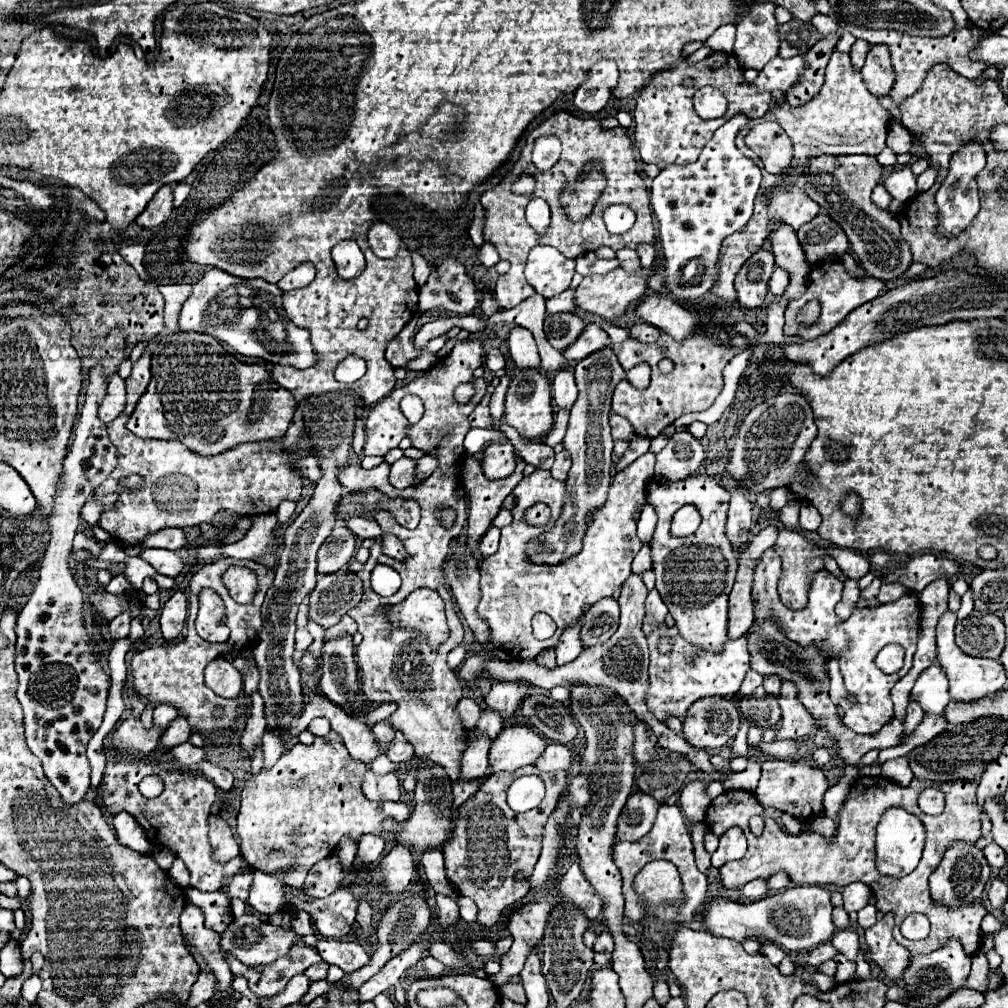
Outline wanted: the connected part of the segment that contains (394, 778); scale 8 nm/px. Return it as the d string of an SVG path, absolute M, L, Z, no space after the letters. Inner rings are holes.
M367 770L363 778L363 794L369 800L383 802L383 800L399 800L401 798L401 782L399 772L389 772L385 776L377 776L371 770Z

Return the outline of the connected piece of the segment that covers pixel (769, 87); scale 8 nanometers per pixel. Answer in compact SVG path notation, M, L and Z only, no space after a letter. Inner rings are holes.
M793 56L793 58L773 58L757 76L753 82L753 88L757 92L787 92L797 84L797 80L805 72L805 56Z

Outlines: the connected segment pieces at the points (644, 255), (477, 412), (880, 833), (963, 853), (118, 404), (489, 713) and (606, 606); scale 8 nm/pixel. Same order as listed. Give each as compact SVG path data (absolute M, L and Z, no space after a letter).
M641 244L641 248L637 248L637 254L641 258L641 266L643 268L649 268L655 260L655 248L649 246L649 244Z
M485 396L481 402L479 402L479 406L471 412L471 416L469 416L469 424L473 426L473 428L487 428L487 426L491 426L491 418L489 418L489 396Z
M889 808L885 816L881 816L876 827L877 847L876 847L876 868L881 875L907 876L909 872L915 870L915 866L921 860L923 852L923 842L925 842L925 828L921 820L917 820L915 814L905 812L901 808Z
M957 842L951 848L947 848L939 868L929 878L933 902L939 906L947 906L947 908L959 908L965 904L973 904L983 896L983 890L989 882L989 874L991 874L991 868L987 864L983 852L979 848L975 848L973 844Z
M113 374L109 378L109 388L107 388L107 398L99 406L99 418L111 422L121 410L125 408L125 380L119 374Z
M483 710L481 718L479 718L479 724L477 724L477 732L481 732L483 736L489 736L493 740L501 732L501 728L503 728L501 716L493 710Z
M601 598L583 616L581 644L583 648L603 644L609 640L619 626L619 606L615 598Z

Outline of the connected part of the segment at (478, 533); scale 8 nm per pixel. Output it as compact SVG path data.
M517 456L517 466L515 472L511 476L507 476L505 480L495 480L495 482L465 482L465 492L469 496L469 546L475 552L479 538L485 534L485 530L491 526L491 520L497 516L499 508L503 506L503 500L507 498L507 494L511 494L511 490L515 488L515 484L523 478L523 470L525 470L525 460L521 456Z

